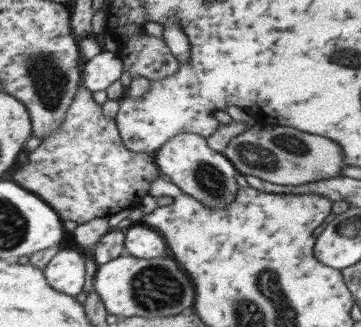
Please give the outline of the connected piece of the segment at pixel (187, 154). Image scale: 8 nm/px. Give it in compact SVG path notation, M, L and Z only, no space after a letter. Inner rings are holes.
M181 133L157 151L155 158L164 177L172 180L189 195L203 200L212 209L223 209L237 199L240 187L237 183L236 164L224 153L215 151L204 136Z

